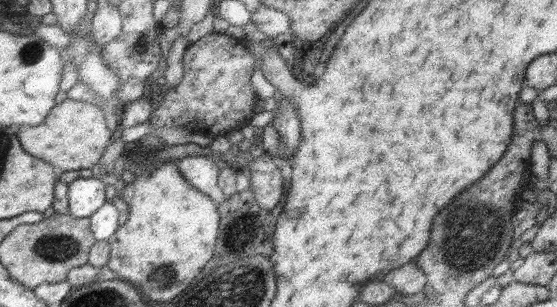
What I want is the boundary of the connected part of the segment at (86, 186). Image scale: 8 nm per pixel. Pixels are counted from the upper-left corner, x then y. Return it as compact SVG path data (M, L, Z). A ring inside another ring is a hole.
M78 177L68 184L68 214L75 218L91 216L102 204L106 203L105 188L101 180Z

